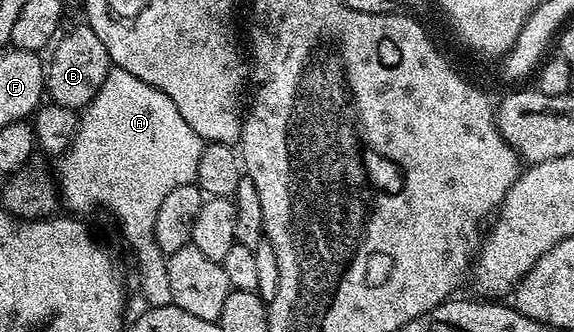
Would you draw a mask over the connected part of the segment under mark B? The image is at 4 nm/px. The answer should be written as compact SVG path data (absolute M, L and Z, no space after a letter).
M89 25L80 26L65 33L53 44L50 61L48 57L46 72L46 90L49 100L64 109L80 111L90 105L97 91L110 73L112 62L104 43L100 43L96 33Z

